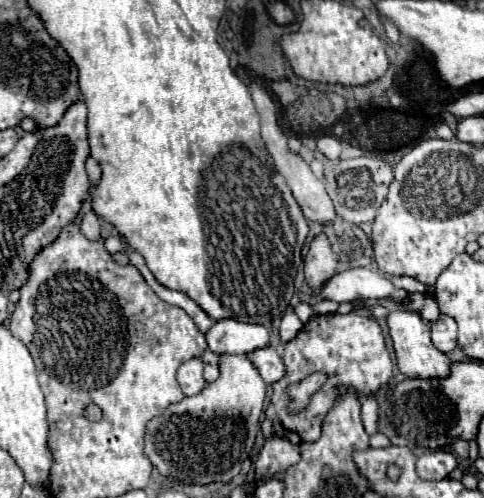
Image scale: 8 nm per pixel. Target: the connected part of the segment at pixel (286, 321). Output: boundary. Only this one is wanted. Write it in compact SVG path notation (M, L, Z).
M287 310L283 314L283 320L281 320L281 328L279 328L279 336L283 342L289 342L291 338L297 336L297 332L301 330L301 320L297 318L297 314L293 310Z

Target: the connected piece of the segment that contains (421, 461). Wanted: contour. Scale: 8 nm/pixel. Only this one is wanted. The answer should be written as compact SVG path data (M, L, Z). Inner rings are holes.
M437 450L437 452L427 452L417 458L417 474L423 480L441 480L449 476L457 468L457 460L451 452Z

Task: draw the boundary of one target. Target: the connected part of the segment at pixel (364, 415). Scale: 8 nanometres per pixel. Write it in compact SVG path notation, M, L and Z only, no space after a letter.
M365 396L361 402L361 420L367 434L377 432L377 400L373 396Z

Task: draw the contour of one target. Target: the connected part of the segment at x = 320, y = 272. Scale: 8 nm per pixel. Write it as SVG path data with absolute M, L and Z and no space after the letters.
M325 234L317 236L311 246L309 254L305 256L305 280L317 292L329 278L335 276L337 258L331 252L331 244Z

